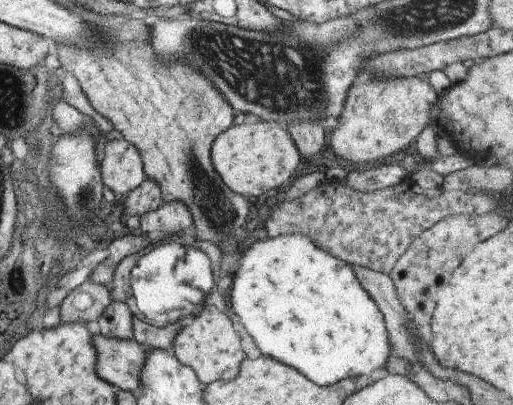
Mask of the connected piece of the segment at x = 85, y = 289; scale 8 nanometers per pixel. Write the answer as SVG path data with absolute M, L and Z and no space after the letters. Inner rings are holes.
M85 281L74 288L60 304L59 324L88 322L93 325L108 304L110 304L110 294L106 286Z

